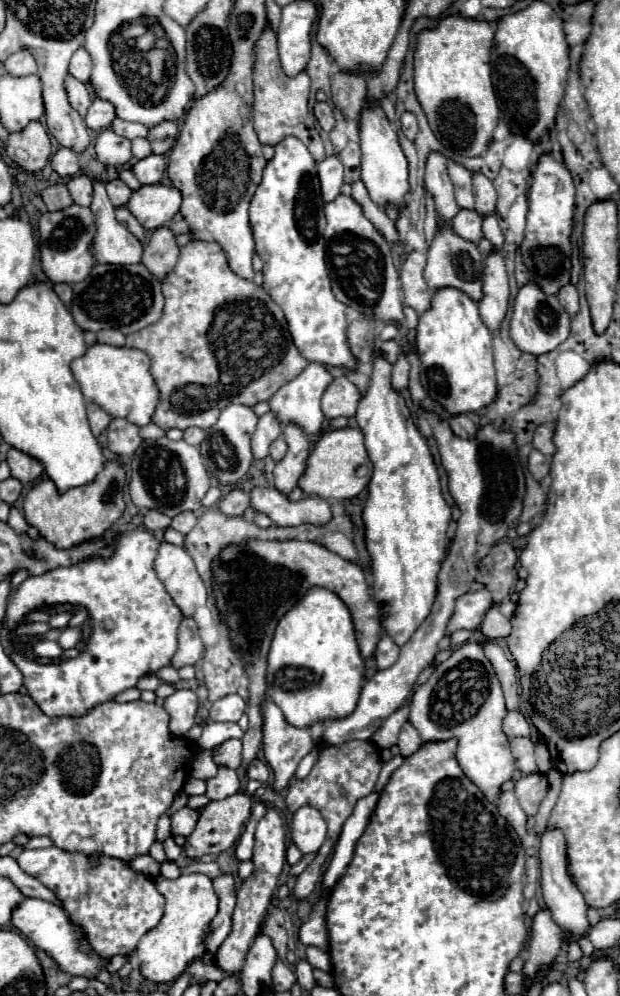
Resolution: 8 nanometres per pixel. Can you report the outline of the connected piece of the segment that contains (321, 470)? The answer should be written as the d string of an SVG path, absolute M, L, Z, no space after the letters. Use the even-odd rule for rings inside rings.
M341 428L341 430L331 430L327 434L321 436L321 440L315 444L315 450L309 456L307 462L307 470L301 476L301 490L305 490L307 494L325 498L325 500L345 500L345 498L353 498L357 496L371 480L373 474L373 464L369 460L369 456L365 456L365 444L363 444L363 432L359 428ZM361 466L367 466L367 474L365 476L357 476L357 470Z

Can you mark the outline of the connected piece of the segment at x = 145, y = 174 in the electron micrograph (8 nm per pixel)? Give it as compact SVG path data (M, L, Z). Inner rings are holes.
M151 154L149 158L139 160L131 170L133 170L133 174L137 176L137 180L143 186L159 184L161 182L161 176L165 172L165 158L163 156L157 156L157 154Z

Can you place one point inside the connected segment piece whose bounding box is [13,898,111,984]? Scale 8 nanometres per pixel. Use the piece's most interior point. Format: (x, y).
(48, 926)

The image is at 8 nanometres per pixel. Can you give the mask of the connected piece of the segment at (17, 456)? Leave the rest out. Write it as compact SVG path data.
M11 448L7 452L7 464L11 468L11 476L23 484L27 484L43 474L41 462L37 462L35 458L29 458L27 454L23 454L21 450L15 450L15 448Z

